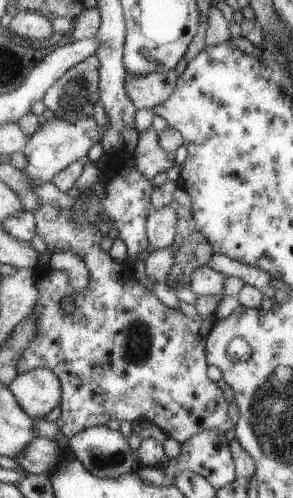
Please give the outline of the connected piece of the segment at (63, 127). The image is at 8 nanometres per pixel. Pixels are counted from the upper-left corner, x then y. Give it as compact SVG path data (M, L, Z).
M56 115L44 126L40 126L23 150L29 165L23 170L34 183L42 181L49 183L53 176L67 168L69 164L81 158L90 157L90 151L95 144L102 141L101 128L97 120L90 116L83 116L77 121L65 121Z

